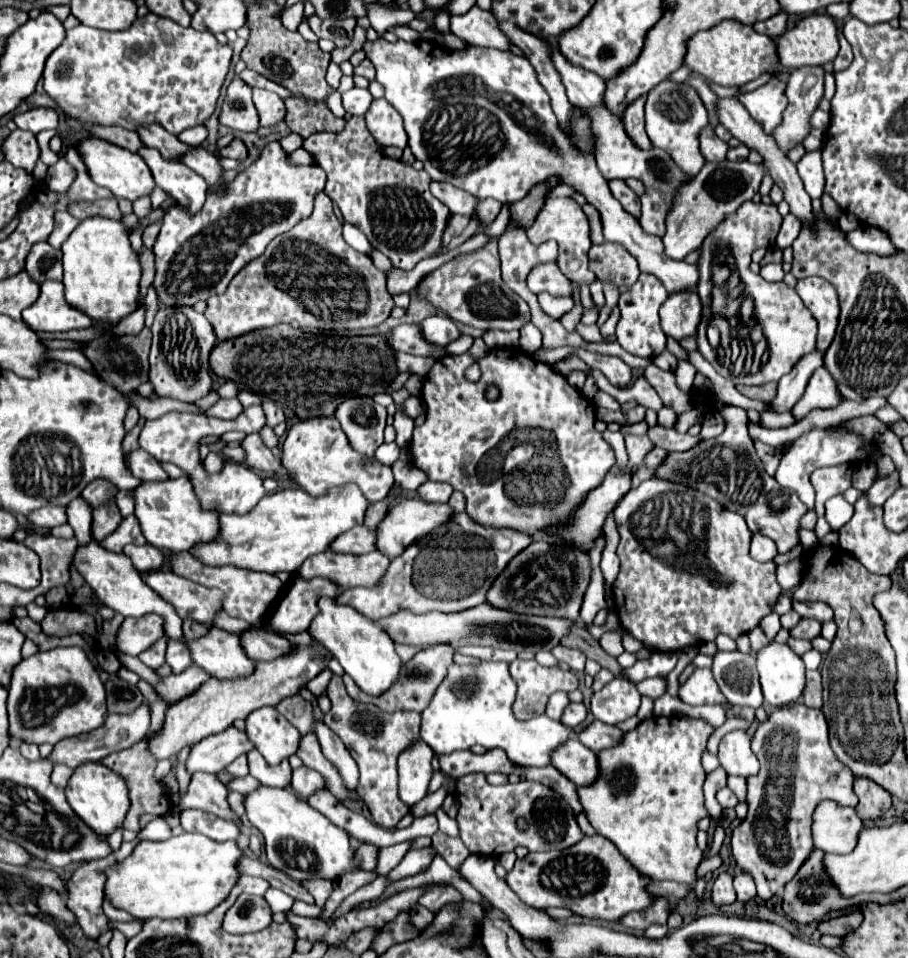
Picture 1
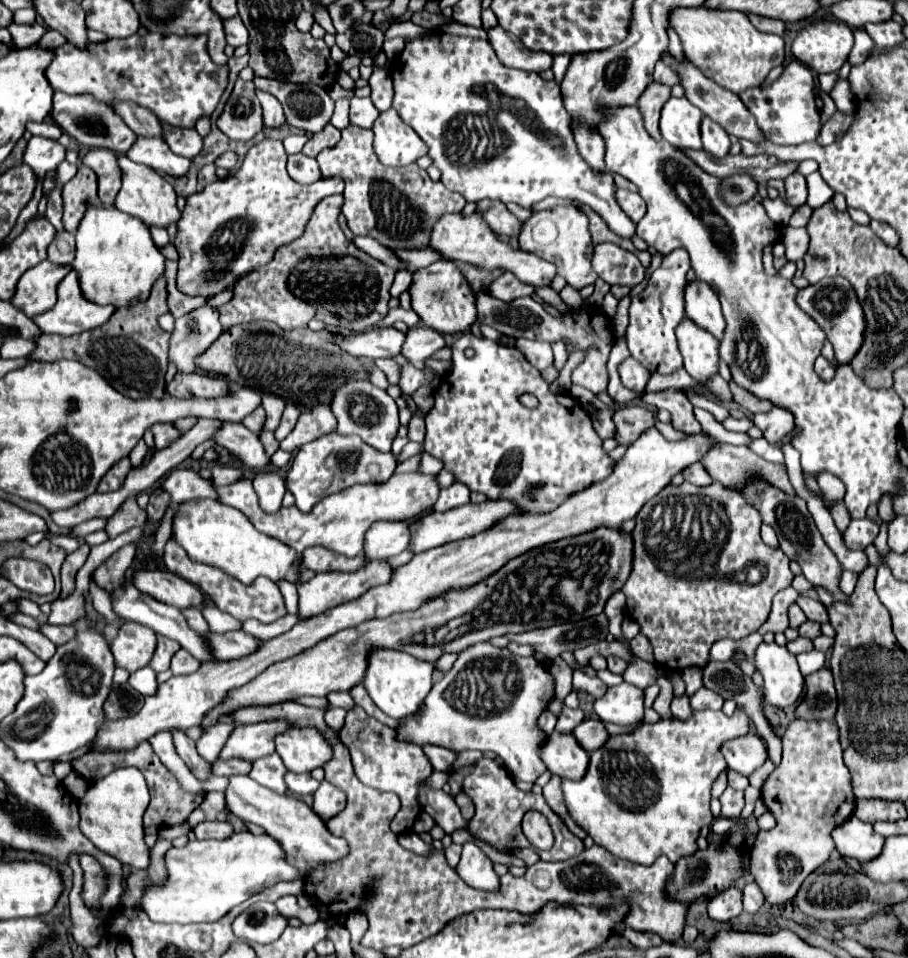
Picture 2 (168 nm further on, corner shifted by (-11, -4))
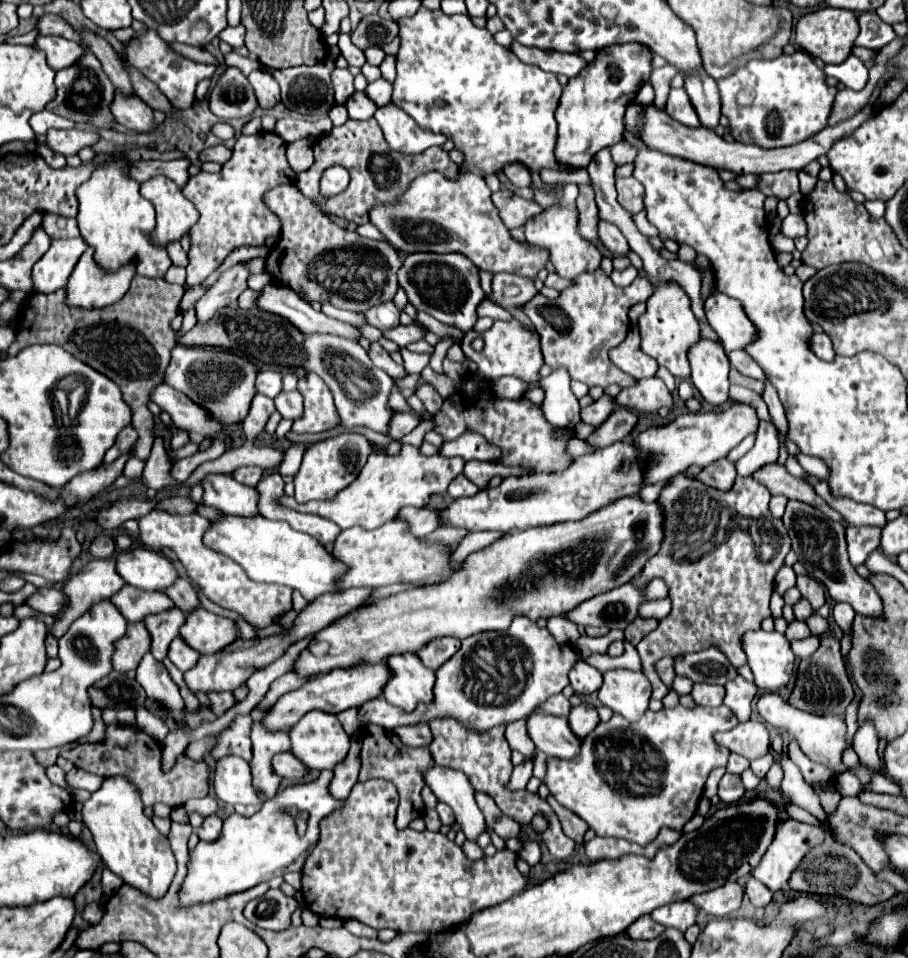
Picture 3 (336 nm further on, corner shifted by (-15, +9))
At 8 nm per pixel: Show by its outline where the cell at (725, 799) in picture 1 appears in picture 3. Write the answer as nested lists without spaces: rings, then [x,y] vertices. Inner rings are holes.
[[[726,773],[718,785],[718,795],[720,799],[726,803],[726,805],[734,805],[738,803],[742,797],[744,797],[746,789],[742,785],[742,779],[740,775],[734,775],[734,773]]]

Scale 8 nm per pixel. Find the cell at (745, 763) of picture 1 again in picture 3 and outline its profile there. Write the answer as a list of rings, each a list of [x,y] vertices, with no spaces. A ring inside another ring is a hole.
[[[746,721],[736,725],[730,731],[716,733],[714,739],[726,749],[754,761],[770,751],[770,733],[768,727],[760,721]]]

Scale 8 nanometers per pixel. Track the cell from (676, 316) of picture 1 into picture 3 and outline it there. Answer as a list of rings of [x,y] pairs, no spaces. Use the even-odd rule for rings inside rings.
[[[700,337],[690,347],[688,359],[690,359],[690,367],[692,367],[690,381],[702,393],[702,397],[712,405],[720,405],[720,403],[728,401],[730,361],[728,361],[720,341]]]

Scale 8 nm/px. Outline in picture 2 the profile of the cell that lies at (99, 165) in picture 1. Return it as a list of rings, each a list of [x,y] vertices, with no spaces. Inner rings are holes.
[[[120,156],[118,164],[120,164],[122,174],[124,174],[122,188],[120,188],[116,202],[114,202],[114,206],[118,210],[140,218],[148,226],[160,226],[160,228],[168,228],[170,224],[176,224],[180,220],[180,210],[176,208],[176,192],[174,192],[170,182],[166,182],[162,176],[158,176],[148,166],[136,164],[136,162],[128,160],[126,156]]]

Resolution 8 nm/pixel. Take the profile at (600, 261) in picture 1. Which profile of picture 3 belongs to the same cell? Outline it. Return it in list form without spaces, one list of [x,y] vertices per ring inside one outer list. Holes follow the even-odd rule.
[[[600,221],[598,237],[600,237],[600,243],[614,255],[614,259],[616,257],[626,257],[630,253],[630,245],[616,225],[612,225],[608,221]]]

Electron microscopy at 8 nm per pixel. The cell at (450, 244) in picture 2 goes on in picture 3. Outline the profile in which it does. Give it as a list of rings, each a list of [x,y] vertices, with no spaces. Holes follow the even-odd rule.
[[[432,171],[416,177],[400,205],[378,205],[370,213],[370,221],[384,233],[386,241],[402,253],[434,251],[434,253],[462,253],[478,269],[490,273],[516,273],[536,277],[548,263],[548,249],[516,241],[498,217],[492,205],[490,189],[482,177],[460,173],[456,181],[444,179]]]

